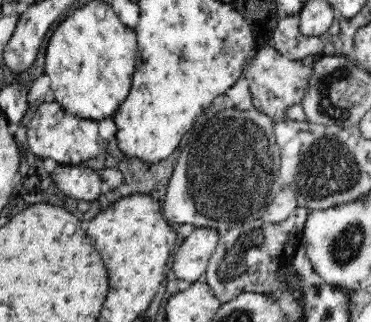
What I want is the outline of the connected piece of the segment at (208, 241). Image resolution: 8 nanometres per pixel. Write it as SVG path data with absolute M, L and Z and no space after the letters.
M196 227L174 254L174 274L178 280L196 282L208 266L212 253L216 250L220 235L217 230Z

